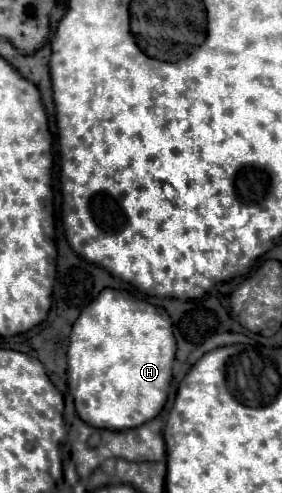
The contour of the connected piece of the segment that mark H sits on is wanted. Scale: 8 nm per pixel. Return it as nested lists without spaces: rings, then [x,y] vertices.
[[[104,289],[76,319],[68,345],[68,386],[80,419],[108,431],[128,431],[154,419],[168,397],[176,341],[162,307]]]

